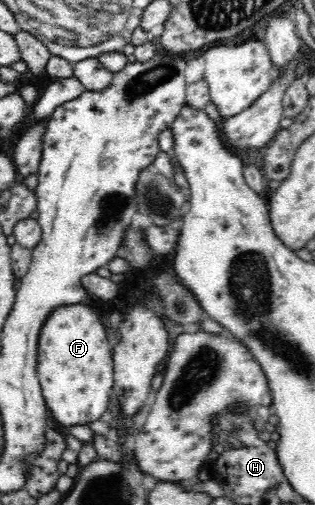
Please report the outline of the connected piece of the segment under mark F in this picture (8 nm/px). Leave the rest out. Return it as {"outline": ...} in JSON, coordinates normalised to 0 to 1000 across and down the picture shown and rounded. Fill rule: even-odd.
{"outline":[[[286,596],[197,602],[130,646],[117,743],[159,824],[197,844],[283,842],[349,806],[359,776],[362,663],[324,638],[317,608]]]}

